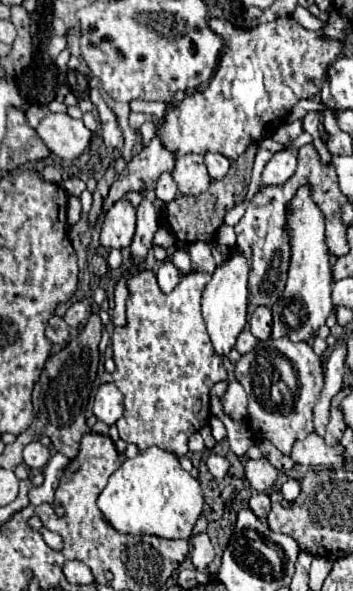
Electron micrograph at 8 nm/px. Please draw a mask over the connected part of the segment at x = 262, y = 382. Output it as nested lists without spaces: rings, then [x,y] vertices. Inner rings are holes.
[[[286,337],[258,341],[252,355],[248,357],[246,353],[236,363],[236,379],[248,393],[248,427],[254,437],[268,439],[278,451],[290,455],[292,445],[314,431],[312,411],[324,385],[324,369],[308,343],[292,343]],[[282,363],[288,363],[288,369],[296,371],[296,385],[284,381]],[[284,385],[290,393],[284,393]]]

